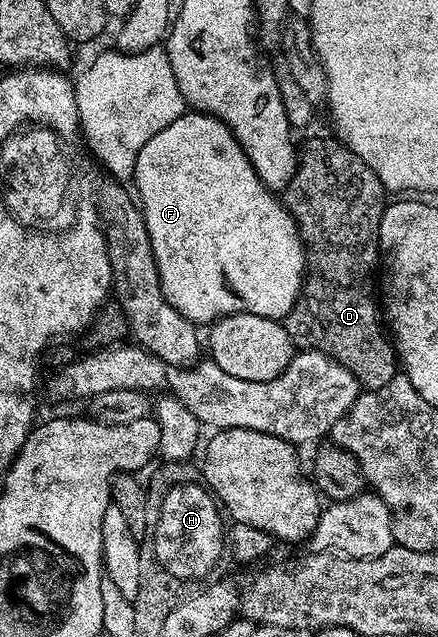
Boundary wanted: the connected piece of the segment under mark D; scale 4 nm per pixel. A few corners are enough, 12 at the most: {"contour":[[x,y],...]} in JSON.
{"contour":[[340,139],[283,208],[305,282],[283,323],[362,389],[399,375],[373,267],[387,190]]}

